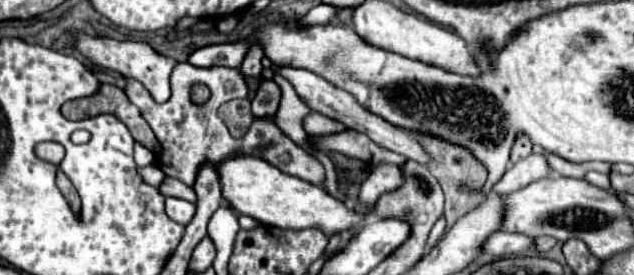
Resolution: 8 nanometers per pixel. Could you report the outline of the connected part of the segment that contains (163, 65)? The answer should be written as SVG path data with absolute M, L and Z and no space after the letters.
M75 33L77 35L77 49L83 53L91 63L103 69L115 69L125 77L133 77L139 83L145 85L149 95L157 103L165 103L171 97L171 85L169 85L169 75L173 67L177 65L175 59L163 57L155 53L147 43L135 43L135 41L113 41L113 39L101 39L101 37L89 37L85 33Z

